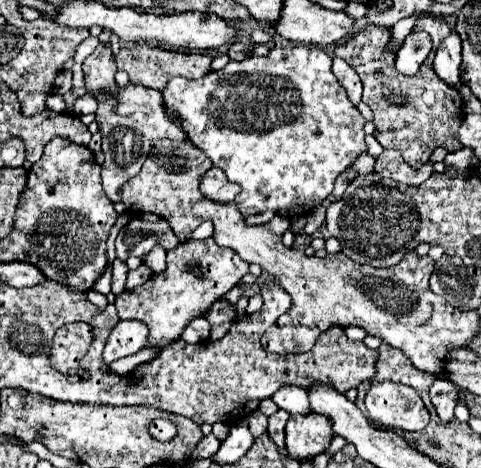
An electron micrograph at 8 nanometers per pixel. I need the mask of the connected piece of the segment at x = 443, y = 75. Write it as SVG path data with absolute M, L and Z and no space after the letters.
M451 32L437 48L433 68L441 80L445 80L447 84L459 90L463 86L461 82L461 40L455 34L457 32Z

